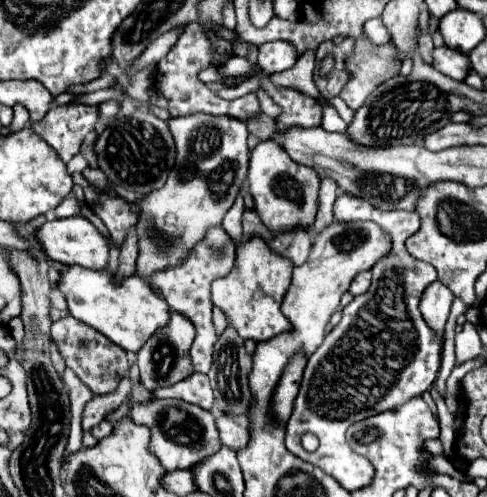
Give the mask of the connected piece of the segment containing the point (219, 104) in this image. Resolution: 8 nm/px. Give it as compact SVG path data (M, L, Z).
M199 22L187 24L183 30L183 36L179 36L177 44L157 64L157 72L155 72L155 86L169 100L167 110L171 112L171 116L189 116L189 114L203 112L213 116L231 116L231 118L247 122L249 118L255 118L261 114L259 98L255 92L249 92L237 100L223 100L213 90L209 90L205 82L199 80L199 72L213 66L215 58L217 58L217 50L213 42L209 40L209 32Z

